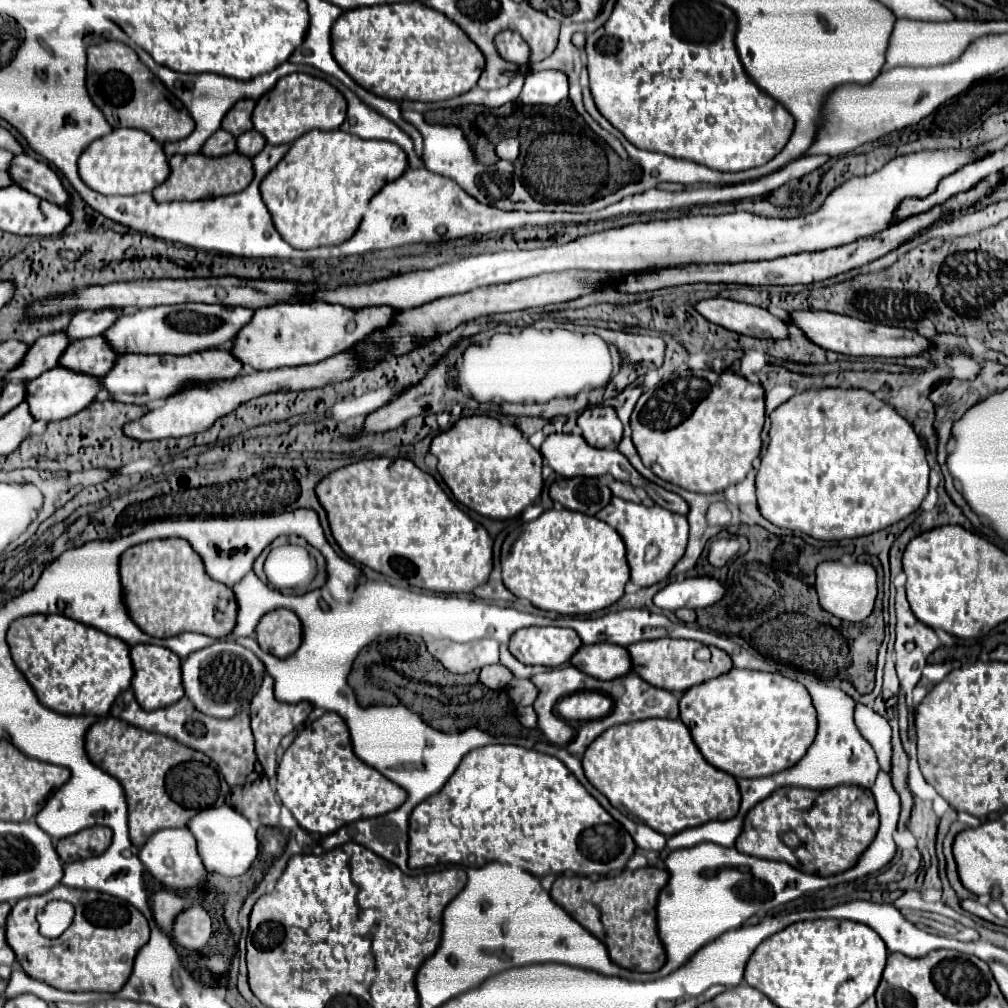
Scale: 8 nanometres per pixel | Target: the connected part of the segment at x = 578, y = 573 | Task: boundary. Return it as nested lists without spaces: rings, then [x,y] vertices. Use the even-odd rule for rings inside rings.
[[[568,509],[544,511],[538,519],[524,523],[518,539],[501,548],[502,579],[504,585],[516,595],[528,599],[532,605],[544,611],[560,615],[588,615],[610,607],[624,595],[624,585],[630,579],[630,567],[626,561],[626,547],[618,531],[604,521],[588,515],[580,515]]]

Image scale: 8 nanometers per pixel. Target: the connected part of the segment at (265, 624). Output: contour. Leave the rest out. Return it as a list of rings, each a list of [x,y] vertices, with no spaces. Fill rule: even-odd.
[[[290,609],[270,611],[260,619],[256,639],[266,653],[280,659],[290,657],[302,645],[302,623]]]

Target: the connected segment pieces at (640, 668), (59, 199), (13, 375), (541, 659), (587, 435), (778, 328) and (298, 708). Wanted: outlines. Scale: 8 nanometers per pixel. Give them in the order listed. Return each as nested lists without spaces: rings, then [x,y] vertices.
[[[656,639],[656,641],[640,641],[636,645],[628,645],[626,647],[630,657],[632,657],[632,669],[646,681],[652,683],[654,687],[686,687],[686,689],[668,689],[668,691],[688,691],[694,685],[700,685],[704,681],[710,681],[718,675],[724,675],[732,669],[732,659],[728,657],[726,651],[716,649],[716,647],[708,647],[710,649],[710,659],[708,661],[700,661],[694,657],[696,649],[700,649],[698,641],[686,641],[686,639]]]
[[[16,155],[12,161],[12,167],[8,169],[12,179],[16,181],[16,185],[28,189],[30,193],[56,203],[60,207],[68,207],[70,205],[70,193],[64,189],[60,177],[56,175],[56,171],[30,157],[30,155]]]
[[[58,331],[58,333],[50,333],[40,337],[28,351],[28,355],[24,357],[24,363],[20,367],[16,367],[16,371],[6,373],[4,381],[32,381],[36,377],[40,377],[44,371],[50,371],[52,367],[58,365],[60,355],[66,351],[66,347],[70,345],[70,339],[66,335],[66,331]]]
[[[526,627],[510,639],[510,653],[528,665],[558,667],[580,647],[582,641],[578,633],[562,627]]]
[[[590,407],[578,417],[582,437],[592,447],[616,449],[622,439],[622,423],[612,407]]]
[[[730,299],[700,301],[696,309],[712,323],[718,323],[734,333],[758,339],[788,339],[788,319],[770,313],[768,309],[738,303]]]
[[[266,675],[262,685],[260,685],[260,691],[252,699],[250,721],[252,721],[252,733],[254,733],[254,739],[256,739],[258,761],[262,763],[266,777],[274,783],[274,779],[276,779],[276,749],[278,749],[278,745],[280,745],[284,735],[288,735],[290,731],[294,731],[298,725],[302,725],[306,721],[306,717],[312,711],[312,705],[308,701],[302,701],[302,703],[296,703],[296,705],[282,703],[282,701],[278,701],[274,697],[274,689],[272,687],[274,687],[274,681],[272,681],[270,675]]]

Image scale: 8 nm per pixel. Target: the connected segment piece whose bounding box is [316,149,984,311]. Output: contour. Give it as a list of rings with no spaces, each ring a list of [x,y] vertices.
[[[942,149],[942,151],[920,151],[892,159],[880,171],[868,177],[854,177],[846,183],[838,185],[824,205],[804,217],[796,219],[766,219],[746,211],[704,217],[703,215],[686,214],[680,219],[668,221],[650,221],[650,223],[634,223],[618,229],[608,229],[600,233],[592,233],[570,241],[566,245],[534,249],[534,251],[500,251],[488,255],[466,257],[460,261],[452,261],[440,265],[430,271],[414,271],[400,277],[392,277],[388,281],[378,281],[372,285],[354,285],[354,287],[336,287],[324,289],[316,295],[316,301],[340,303],[346,307],[364,307],[364,305],[390,305],[398,311],[420,307],[434,299],[468,293],[478,287],[512,283],[526,277],[536,277],[542,273],[558,273],[570,269],[586,269],[586,271],[644,271],[648,267],[686,267],[690,263],[736,263],[736,261],[760,261],[760,259],[776,259],[790,253],[802,251],[818,251],[828,247],[838,247],[850,243],[858,237],[874,235],[890,227],[892,211],[900,199],[916,195],[924,197],[936,189],[936,183],[960,169],[964,163],[970,163],[982,157],[980,149],[976,155],[968,155],[966,151]]]

